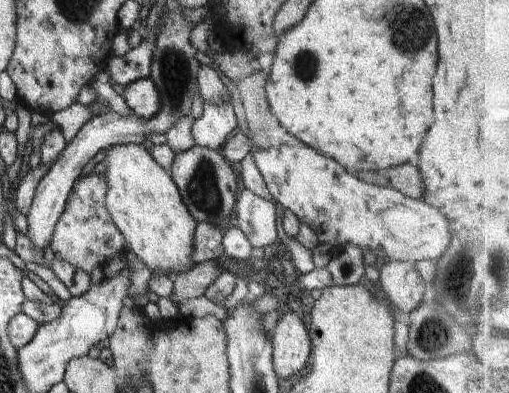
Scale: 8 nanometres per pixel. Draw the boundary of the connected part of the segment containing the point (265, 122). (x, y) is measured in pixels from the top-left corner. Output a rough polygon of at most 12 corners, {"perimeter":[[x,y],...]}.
{"perimeter":[[266,72],[237,84],[260,148],[298,146],[300,140],[270,112]]}

